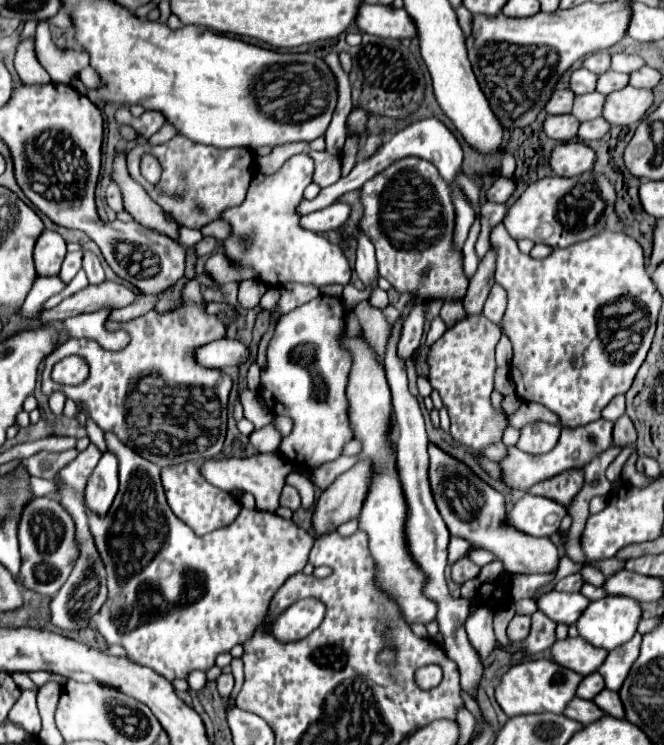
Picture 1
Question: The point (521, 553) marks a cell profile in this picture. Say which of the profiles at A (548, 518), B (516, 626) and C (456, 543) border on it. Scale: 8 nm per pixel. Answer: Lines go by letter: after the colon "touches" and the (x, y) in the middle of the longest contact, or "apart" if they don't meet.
A: touches (521, 530)
B: apart
C: touches (463, 539)

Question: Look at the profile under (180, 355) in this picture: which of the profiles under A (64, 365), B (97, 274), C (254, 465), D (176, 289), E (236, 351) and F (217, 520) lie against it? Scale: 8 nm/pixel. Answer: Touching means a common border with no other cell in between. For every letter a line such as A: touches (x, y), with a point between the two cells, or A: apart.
A: touches (69, 384)
B: apart
C: touches (211, 458)
D: touches (173, 308)
E: touches (198, 363)
F: touches (180, 463)

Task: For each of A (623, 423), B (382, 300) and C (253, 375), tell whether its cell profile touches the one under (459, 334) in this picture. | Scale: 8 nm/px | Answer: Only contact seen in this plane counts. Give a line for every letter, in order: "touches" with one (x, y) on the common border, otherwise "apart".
A: apart
B: apart
C: apart

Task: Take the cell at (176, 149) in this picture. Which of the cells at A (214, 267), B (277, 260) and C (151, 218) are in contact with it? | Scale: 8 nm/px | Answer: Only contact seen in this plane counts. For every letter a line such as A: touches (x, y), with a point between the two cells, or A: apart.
A: apart
B: touches (243, 198)
C: touches (141, 186)

